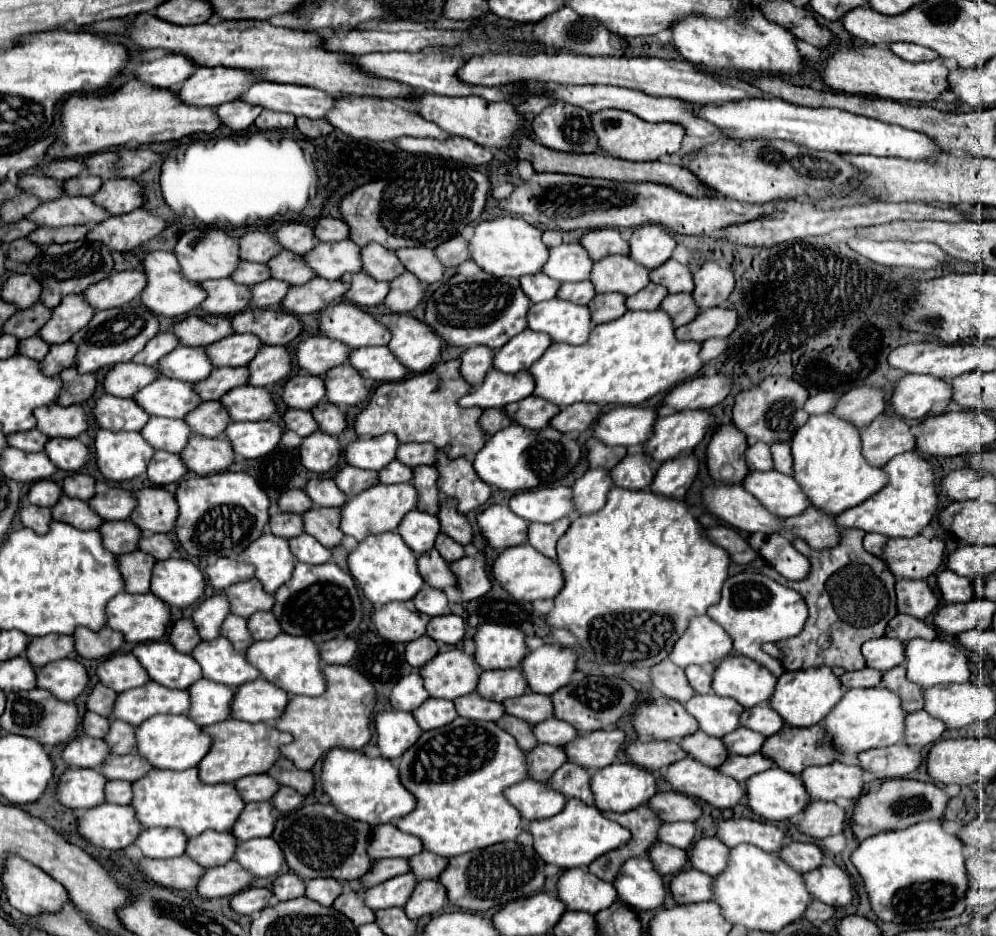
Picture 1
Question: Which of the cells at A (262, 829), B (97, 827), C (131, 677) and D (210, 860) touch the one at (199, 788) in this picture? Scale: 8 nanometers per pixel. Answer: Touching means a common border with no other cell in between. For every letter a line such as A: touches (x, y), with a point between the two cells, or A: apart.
A: touches (237, 817)
B: touches (135, 817)
C: apart
D: touches (209, 830)

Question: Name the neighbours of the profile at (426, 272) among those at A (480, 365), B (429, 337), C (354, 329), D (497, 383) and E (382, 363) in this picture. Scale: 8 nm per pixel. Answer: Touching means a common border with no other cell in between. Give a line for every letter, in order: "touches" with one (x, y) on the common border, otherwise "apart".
A: apart
B: apart
C: apart
D: apart
E: apart

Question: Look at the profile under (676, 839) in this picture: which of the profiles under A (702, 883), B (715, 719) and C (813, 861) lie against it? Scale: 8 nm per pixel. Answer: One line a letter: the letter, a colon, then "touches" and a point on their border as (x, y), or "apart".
A: apart
B: apart
C: apart

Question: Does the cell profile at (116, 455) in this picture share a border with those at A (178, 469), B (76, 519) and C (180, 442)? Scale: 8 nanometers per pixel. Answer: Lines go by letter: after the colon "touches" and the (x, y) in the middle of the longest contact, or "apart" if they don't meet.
A: touches (148, 463)
B: apart
C: touches (147, 441)

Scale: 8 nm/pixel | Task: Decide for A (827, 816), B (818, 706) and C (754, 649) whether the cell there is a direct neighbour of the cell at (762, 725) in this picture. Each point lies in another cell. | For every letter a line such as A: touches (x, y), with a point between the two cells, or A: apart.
A: apart
B: touches (776, 712)
C: apart

